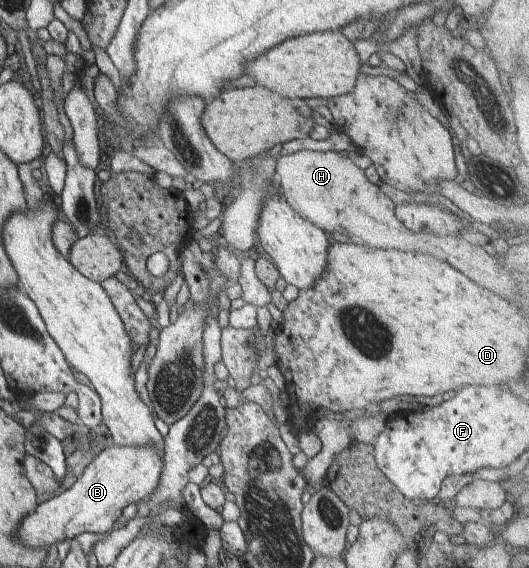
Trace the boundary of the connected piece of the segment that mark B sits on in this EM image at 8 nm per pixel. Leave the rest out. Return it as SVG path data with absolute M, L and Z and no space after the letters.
M116 446L96 450L96 457L77 481L60 495L41 502L31 514L22 518L17 541L27 548L46 550L58 541L71 541L80 533L106 533L130 503L152 495L158 487L164 465L155 448Z

